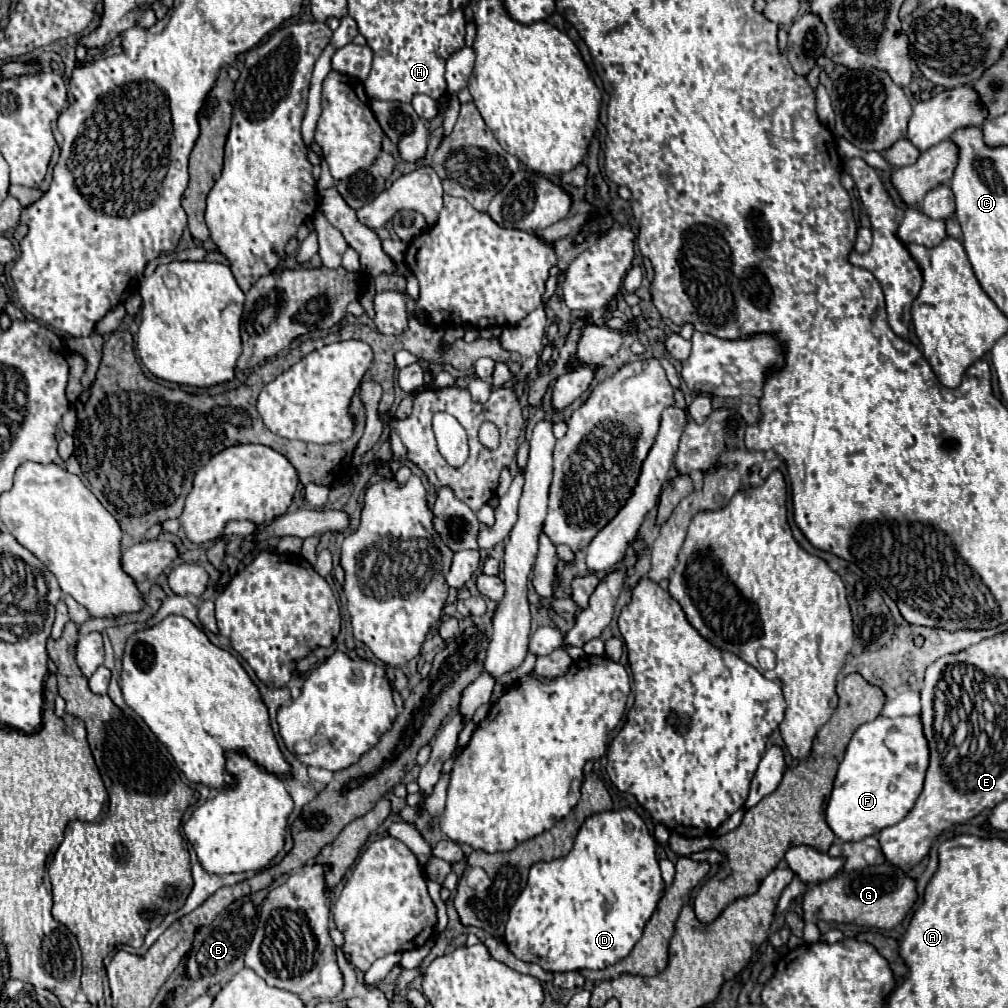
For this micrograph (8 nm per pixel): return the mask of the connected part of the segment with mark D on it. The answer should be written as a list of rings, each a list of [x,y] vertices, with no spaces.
[[[631,808],[589,816],[579,828],[575,844],[567,856],[531,866],[527,886],[509,912],[503,934],[507,948],[515,958],[535,962],[547,972],[571,972],[583,968],[603,970],[629,956],[665,894],[665,882],[661,878],[655,848],[657,844],[645,822]]]

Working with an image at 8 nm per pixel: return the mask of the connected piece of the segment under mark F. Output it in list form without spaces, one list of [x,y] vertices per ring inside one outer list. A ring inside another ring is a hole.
[[[879,716],[859,726],[839,764],[825,810],[833,834],[843,842],[859,842],[901,822],[923,788],[927,764],[929,748],[921,732],[919,716],[899,716],[893,720]]]

